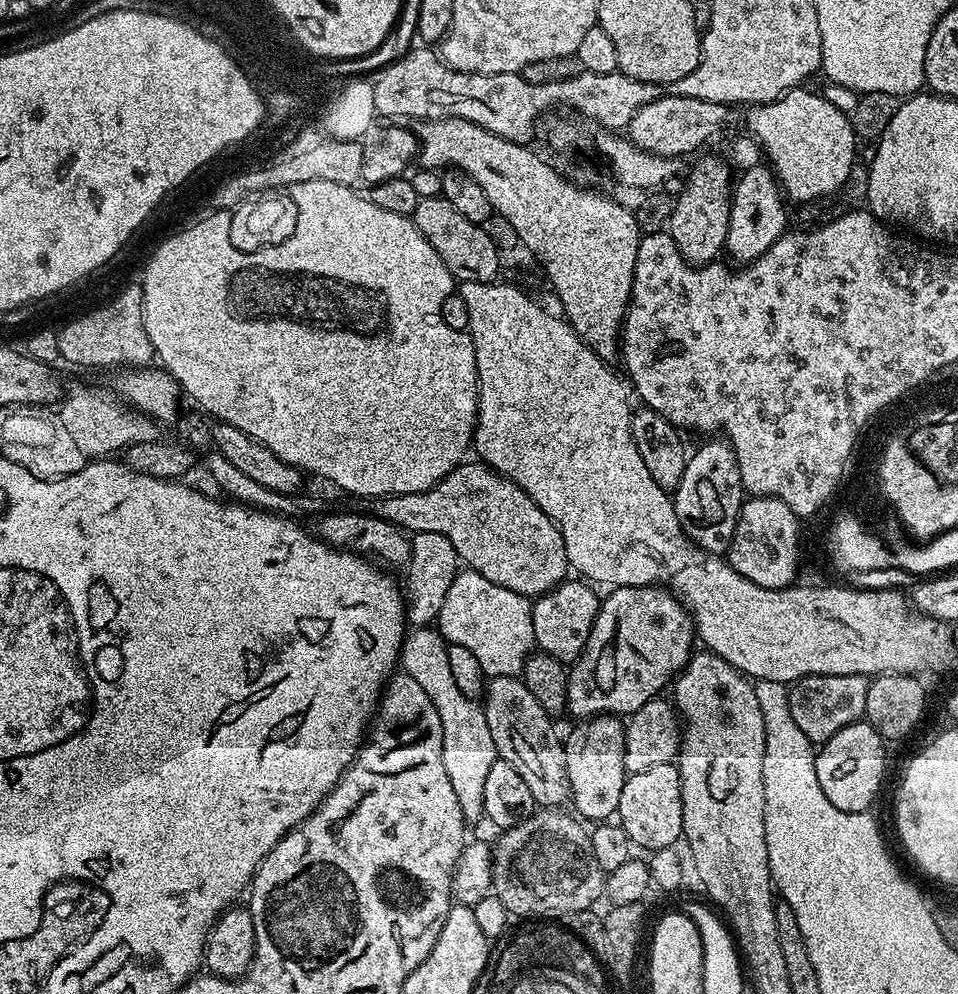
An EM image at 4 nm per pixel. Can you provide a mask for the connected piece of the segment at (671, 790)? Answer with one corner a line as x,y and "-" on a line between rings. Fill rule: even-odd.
675,763
663,764
662,766
650,766
650,770
642,770
629,775
622,786
622,798
620,799
620,810
618,823
626,830
629,840
637,849
648,848
657,850
660,848
673,847
681,839
684,831
682,822
682,786
680,785
680,770

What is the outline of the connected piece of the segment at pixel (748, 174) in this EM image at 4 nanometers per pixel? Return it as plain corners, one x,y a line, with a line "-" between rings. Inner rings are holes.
761,162
750,170
739,173
732,190
732,206
730,208
730,226
728,237
724,243
726,256
737,265
753,264
778,238
789,231
788,208
786,197
781,189
776,173
767,163

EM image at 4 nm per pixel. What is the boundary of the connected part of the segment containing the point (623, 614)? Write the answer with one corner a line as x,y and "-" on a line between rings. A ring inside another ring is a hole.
649,586
647,588
617,588
613,587
612,592
607,597
606,595
601,599
600,609
594,618
594,626
590,630
590,638
586,638
586,646
582,650
580,657
574,661
571,667
568,668
568,706
567,711
573,712
576,718
591,718
593,716
618,716
627,718
633,712
638,711
642,706
646,706
646,702
657,699
661,695
660,692
669,687
679,676
681,670
688,665
689,660
694,655
694,647
698,640
696,633
696,626
691,615
686,614
686,609
675,596
672,595
669,589
663,586

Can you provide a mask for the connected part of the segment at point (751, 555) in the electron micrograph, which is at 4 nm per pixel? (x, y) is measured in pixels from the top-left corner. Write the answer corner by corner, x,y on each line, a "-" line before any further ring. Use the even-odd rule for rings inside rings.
752,496
745,499
740,507
740,517
726,553
728,563
734,570
738,570
738,574
763,588
787,588
795,585
796,571
800,568
800,524
801,521
790,510
790,506
786,506
786,502
778,498

